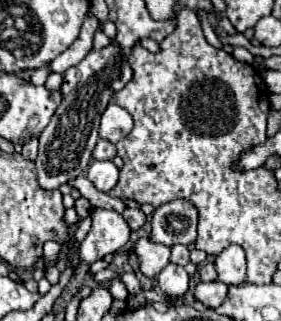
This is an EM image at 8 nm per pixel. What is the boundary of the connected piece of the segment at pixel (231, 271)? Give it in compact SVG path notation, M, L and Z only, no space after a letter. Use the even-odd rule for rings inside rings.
M232 244L222 254L218 254L214 264L220 282L228 286L238 286L246 280L246 258L244 250L238 244Z

